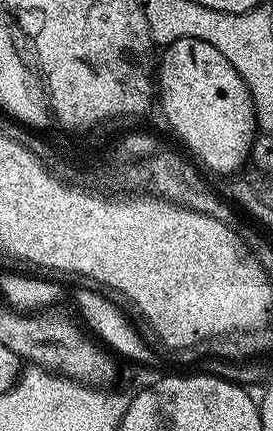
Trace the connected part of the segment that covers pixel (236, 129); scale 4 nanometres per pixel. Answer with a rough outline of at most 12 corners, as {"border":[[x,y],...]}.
{"border":[[201,39],[157,65],[157,101],[204,170],[235,175],[257,136],[241,75]]}

